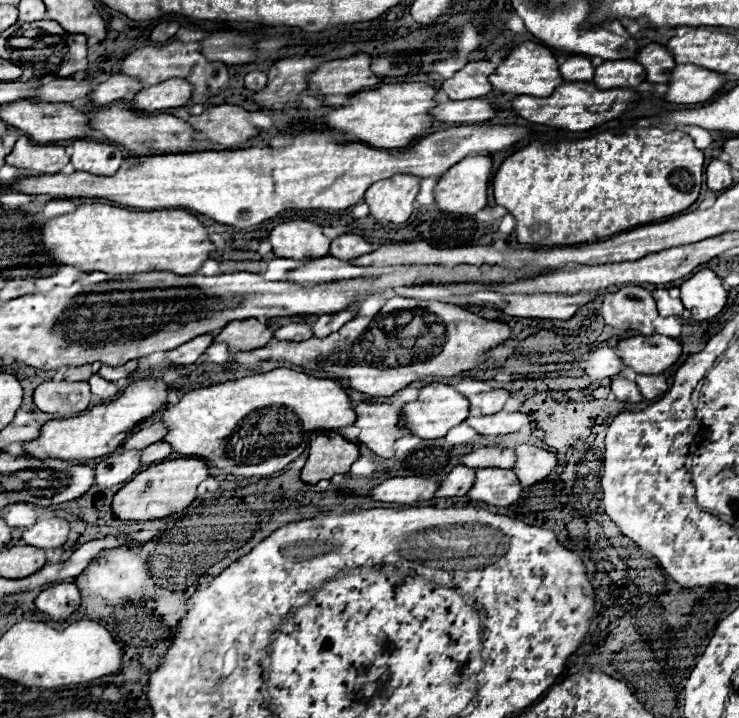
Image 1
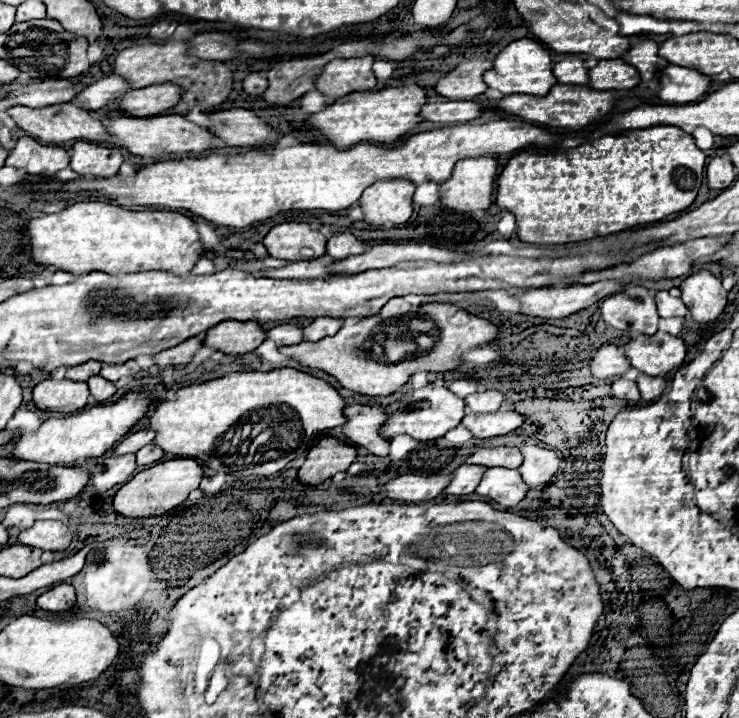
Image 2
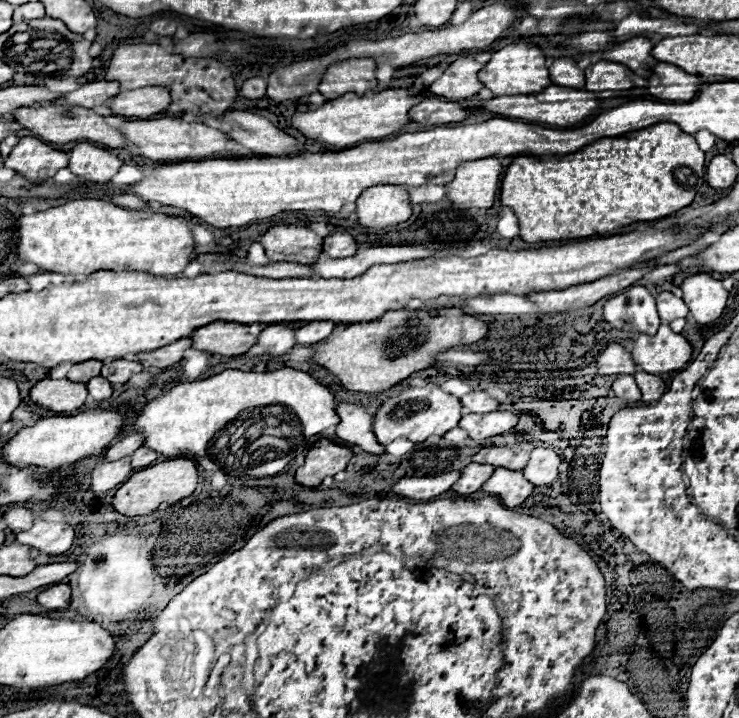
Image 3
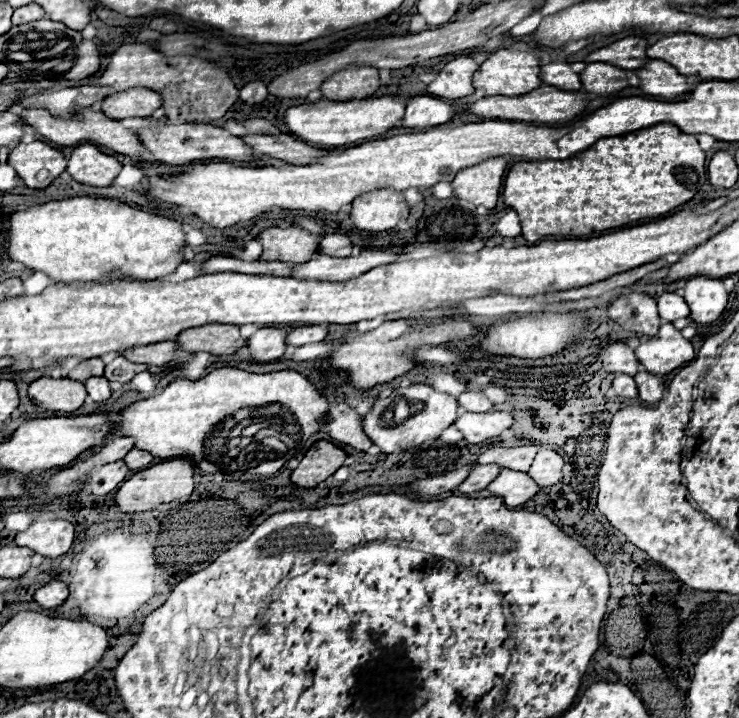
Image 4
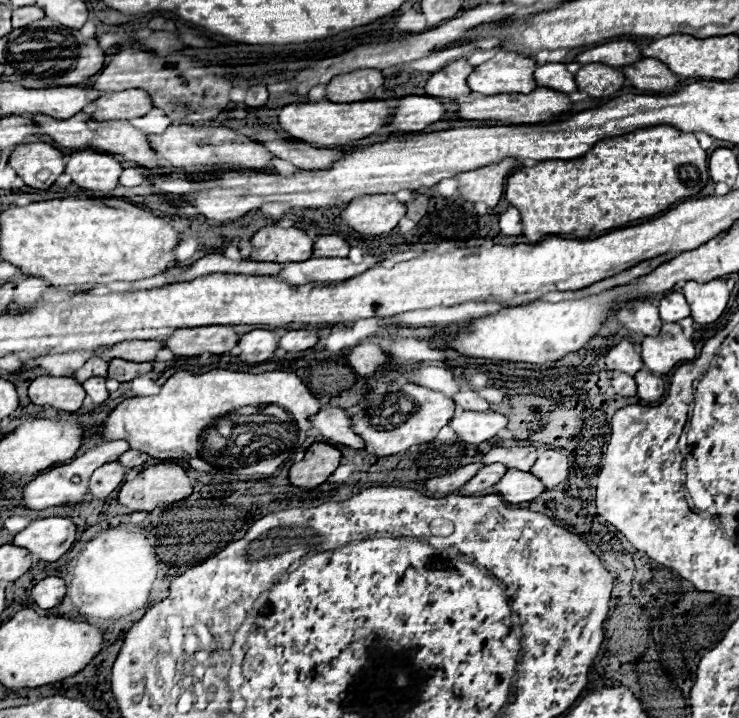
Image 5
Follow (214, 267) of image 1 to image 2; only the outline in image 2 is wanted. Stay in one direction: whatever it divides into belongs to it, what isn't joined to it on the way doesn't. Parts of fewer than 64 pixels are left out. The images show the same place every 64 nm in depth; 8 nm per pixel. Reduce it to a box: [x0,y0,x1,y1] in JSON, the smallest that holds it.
[191,257,221,275]

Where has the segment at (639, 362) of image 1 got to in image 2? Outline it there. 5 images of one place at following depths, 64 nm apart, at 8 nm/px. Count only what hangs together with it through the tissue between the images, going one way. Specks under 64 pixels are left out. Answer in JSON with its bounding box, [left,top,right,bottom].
[624,332,688,376]

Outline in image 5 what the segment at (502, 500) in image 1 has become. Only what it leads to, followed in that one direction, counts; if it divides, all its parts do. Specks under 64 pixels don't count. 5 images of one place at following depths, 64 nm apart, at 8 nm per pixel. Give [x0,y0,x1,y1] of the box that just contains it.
[494,470,546,504]

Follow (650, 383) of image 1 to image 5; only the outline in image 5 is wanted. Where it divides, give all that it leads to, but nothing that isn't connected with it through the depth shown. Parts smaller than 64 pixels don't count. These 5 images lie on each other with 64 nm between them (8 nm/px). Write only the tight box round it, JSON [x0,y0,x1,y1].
[636,370,664,402]

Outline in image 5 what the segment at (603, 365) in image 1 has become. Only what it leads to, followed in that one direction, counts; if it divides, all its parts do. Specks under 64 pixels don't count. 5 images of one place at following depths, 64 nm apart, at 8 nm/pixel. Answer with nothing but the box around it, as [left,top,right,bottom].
[606,342,644,376]

